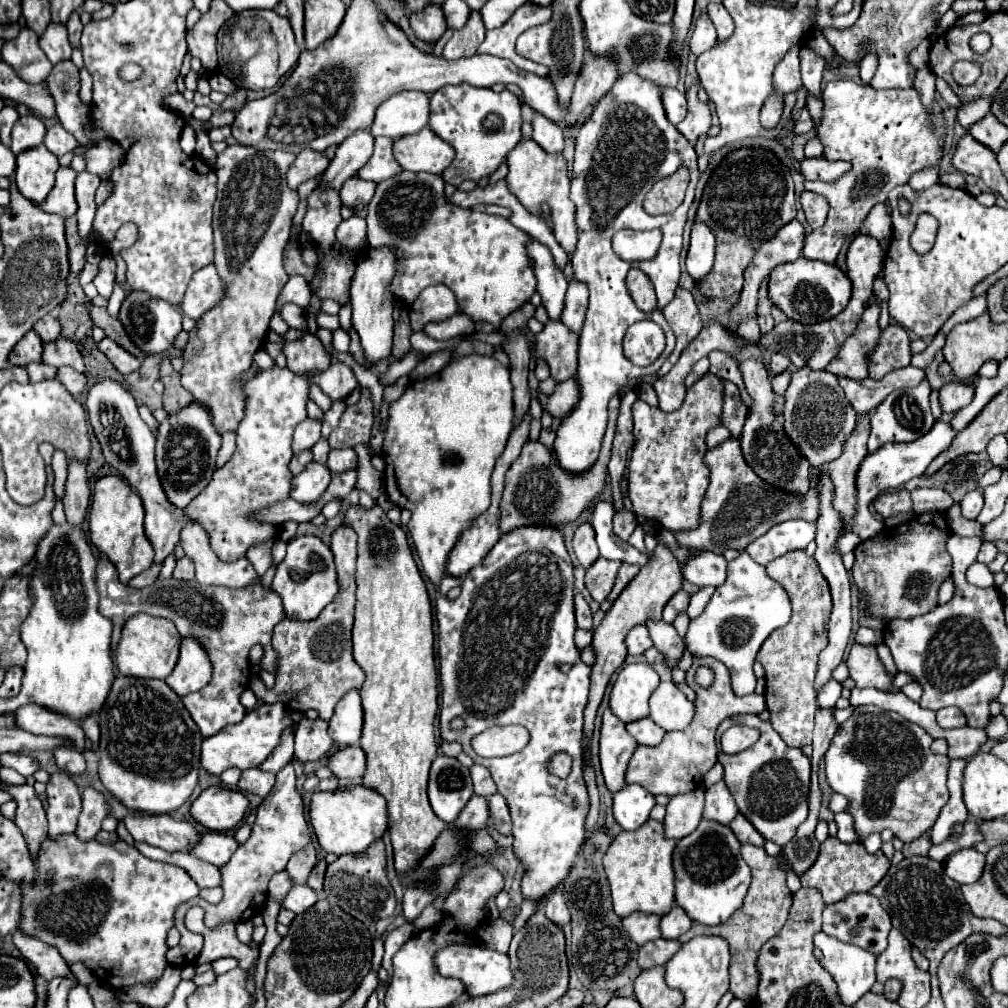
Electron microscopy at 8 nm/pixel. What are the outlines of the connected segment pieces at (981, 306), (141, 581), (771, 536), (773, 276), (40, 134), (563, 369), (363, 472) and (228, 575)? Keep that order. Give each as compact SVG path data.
M986 293L972 299L965 306L959 308L940 328L939 332L948 333L952 330L954 326L958 323L962 323L964 321L968 321L970 319L974 319L980 316L987 309L987 299Z
M154 563L150 569L146 569L144 573L140 573L138 577L134 577L130 581L132 587L144 587L144 585L150 585L158 575L160 575L160 569L162 569L162 563Z
M784 521L774 525L768 533L758 537L746 547L750 557L760 563L768 565L776 557L782 557L796 549L806 549L810 541L816 539L816 525L808 521Z
M798 257L792 263L778 265L770 273L768 297L772 305L776 305L788 319L804 325L812 325L836 317L850 301L850 287L852 285L848 275L844 275L836 265Z
M34 115L20 117L12 129L12 145L10 145L12 153L18 155L20 151L40 145L44 141L44 133L46 133L46 125L42 119Z
M548 321L544 331L536 335L536 357L542 357L550 365L552 379L556 383L568 381L576 375L576 353L578 335L560 321Z
M357 445L354 450L360 464L355 489L364 490L376 500L385 491L383 474L373 468L369 450L365 445Z
M190 523L180 533L180 545L196 563L196 581L202 585L216 585L216 587L228 587L228 589L246 589L256 585L258 573L254 571L252 563L246 557L240 557L236 561L222 561L212 545L210 535L202 525Z

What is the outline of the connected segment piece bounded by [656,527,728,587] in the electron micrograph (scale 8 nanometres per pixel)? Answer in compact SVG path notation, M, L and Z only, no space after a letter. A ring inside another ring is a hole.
M662 527L658 529L656 533L656 539L664 541L666 545L670 545L670 549L680 555L680 561L684 561L684 567L682 567L682 573L684 573L684 579L698 585L698 587L720 587L724 581L726 581L726 559L722 555L716 555L716 553L710 553L710 551L704 551L704 553L696 553L696 555L690 555L686 549L680 549L676 547L676 541L674 537Z

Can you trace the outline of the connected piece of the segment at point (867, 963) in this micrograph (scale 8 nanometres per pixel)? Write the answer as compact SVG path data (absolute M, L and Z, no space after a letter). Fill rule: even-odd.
M818 931L814 935L814 945L818 949L822 949L822 967L832 975L832 979L836 981L838 985L838 995L840 995L840 1001L842 1005L846 1007L852 1007L858 1003L858 999L868 993L876 981L876 973L874 973L874 961L876 961L876 955L856 947L856 945L848 945L848 943L842 943L842 941L836 941L834 937L828 937L826 933Z

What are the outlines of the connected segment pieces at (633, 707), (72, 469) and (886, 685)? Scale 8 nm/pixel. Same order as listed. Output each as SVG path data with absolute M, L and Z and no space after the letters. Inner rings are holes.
M630 663L620 673L610 693L610 711L624 723L648 717L648 699L660 683L650 663Z
M70 461L64 495L66 521L72 527L82 527L88 507L90 507L90 489L86 477L86 461Z
M854 643L848 659L846 659L850 677L856 681L856 687L874 687L882 691L894 691L892 689L892 677L884 671L882 661L878 659L874 645L860 645Z

